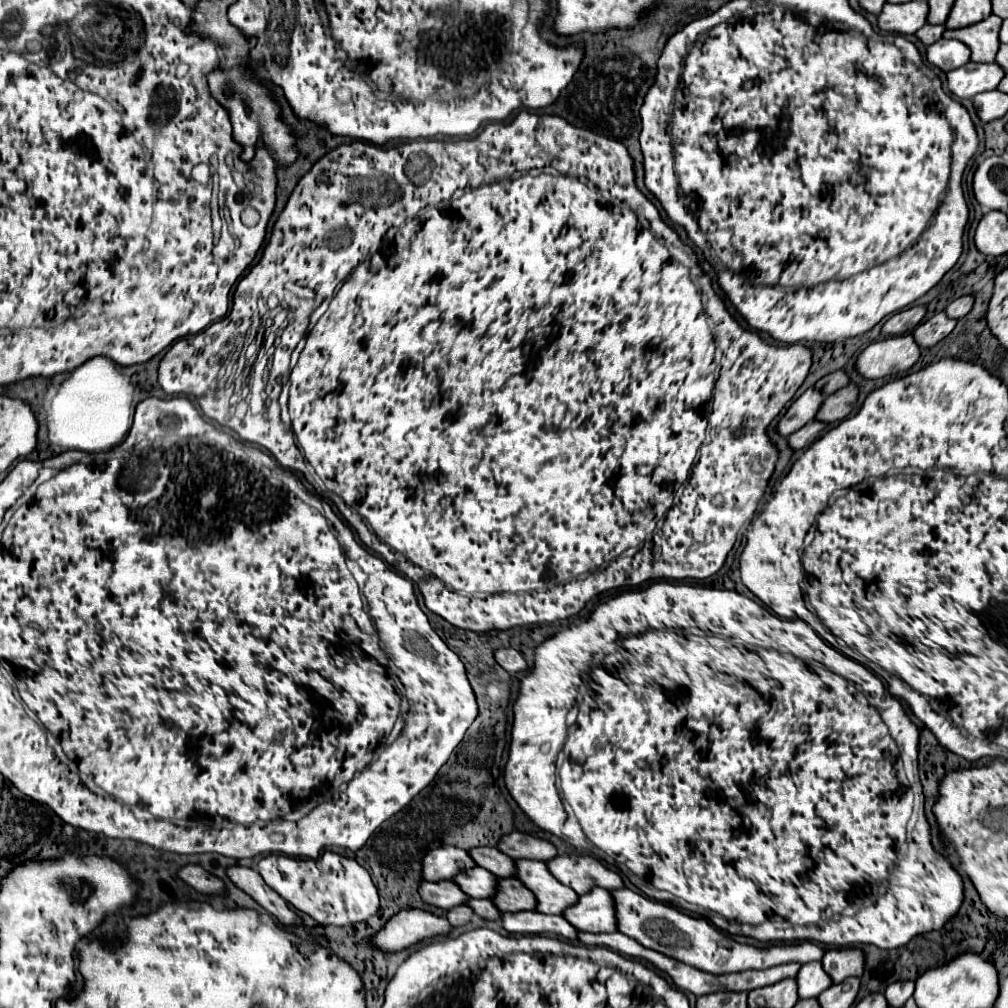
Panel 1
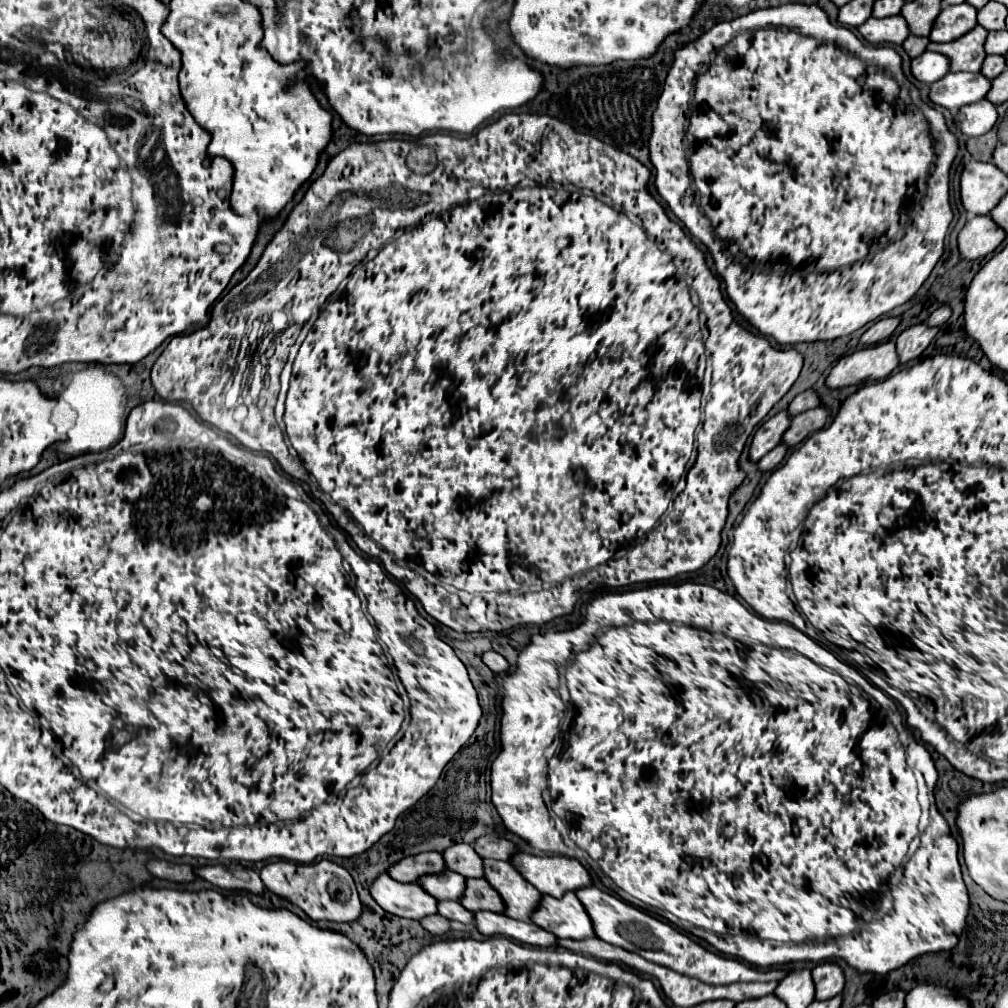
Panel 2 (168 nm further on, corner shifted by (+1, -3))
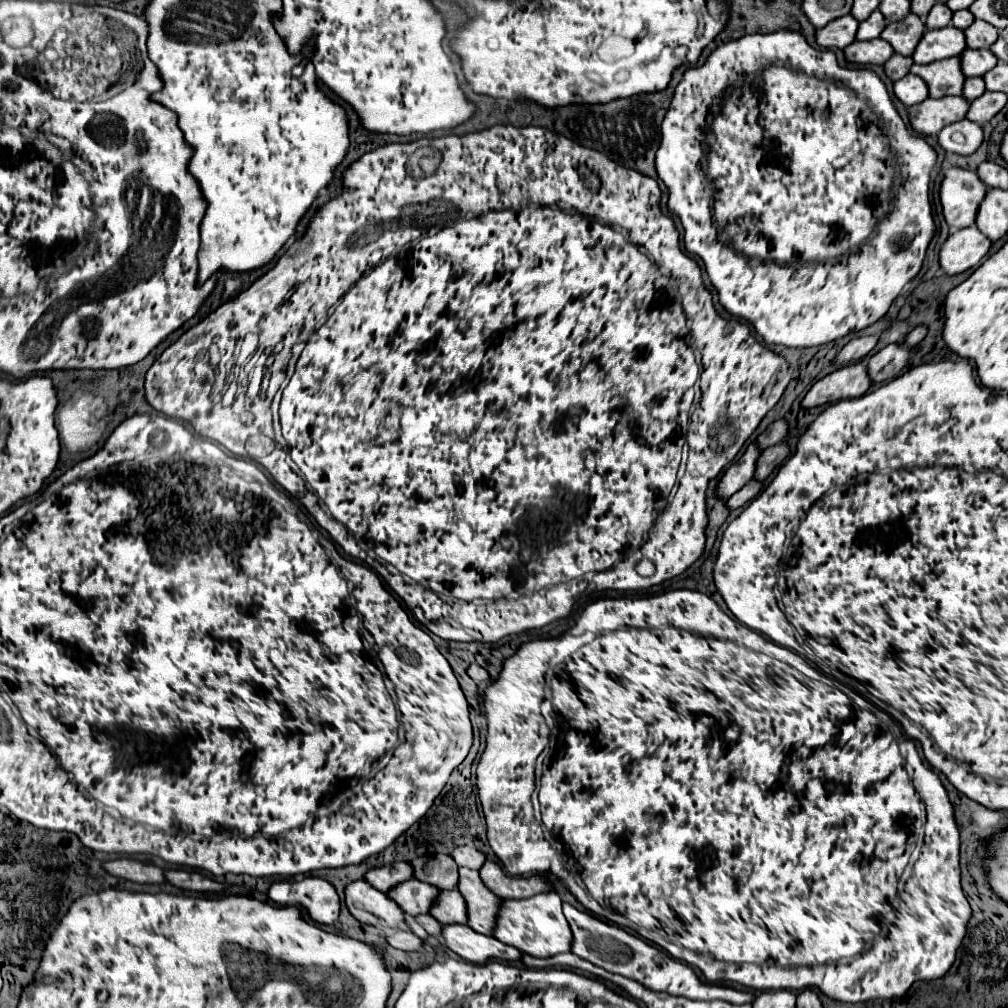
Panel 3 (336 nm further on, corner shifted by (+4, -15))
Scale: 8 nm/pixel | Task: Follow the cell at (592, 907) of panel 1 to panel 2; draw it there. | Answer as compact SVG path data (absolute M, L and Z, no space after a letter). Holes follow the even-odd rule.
M566 892L562 898L552 898L546 894L540 902L540 908L536 908L530 916L538 928L552 932L556 938L584 940L594 936L592 922L574 892Z

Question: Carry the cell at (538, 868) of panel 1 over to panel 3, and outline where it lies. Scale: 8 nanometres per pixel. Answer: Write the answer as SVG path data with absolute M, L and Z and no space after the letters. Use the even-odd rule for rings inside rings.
M459 868L457 890L465 896L467 902L467 912L469 912L467 924L475 928L475 932L493 934L497 924L495 920L499 916L499 908L503 900L485 886L477 870L469 870L469 868Z

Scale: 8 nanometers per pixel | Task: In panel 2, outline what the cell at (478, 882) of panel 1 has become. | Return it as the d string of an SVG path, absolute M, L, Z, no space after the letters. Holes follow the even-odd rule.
M450 870L422 876L416 880L416 884L420 884L420 888L424 888L428 894L436 896L436 900L458 900L464 894L464 876Z

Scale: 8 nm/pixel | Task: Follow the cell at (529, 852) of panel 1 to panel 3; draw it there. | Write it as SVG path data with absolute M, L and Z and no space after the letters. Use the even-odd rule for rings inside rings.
M459 846L451 854L459 866L467 866L473 870L479 870L485 864L485 854L479 852L475 846Z

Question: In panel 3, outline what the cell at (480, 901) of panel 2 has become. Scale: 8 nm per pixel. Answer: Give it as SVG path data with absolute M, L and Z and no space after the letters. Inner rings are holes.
M441 890L437 902L433 904L431 912L441 924L465 924L467 922L467 902L461 898L459 890Z

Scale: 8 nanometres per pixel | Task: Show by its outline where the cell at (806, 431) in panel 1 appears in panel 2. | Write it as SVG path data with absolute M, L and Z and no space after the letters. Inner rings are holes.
M778 444L772 452L768 452L768 454L758 462L758 470L760 470L760 472L770 472L770 470L774 470L774 468L782 462L782 458L784 458L786 452L788 452L788 446Z

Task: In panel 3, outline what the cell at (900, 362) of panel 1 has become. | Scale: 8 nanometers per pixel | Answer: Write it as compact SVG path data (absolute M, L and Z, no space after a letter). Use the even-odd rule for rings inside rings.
M865 362L849 364L843 370L835 370L815 382L811 390L805 394L801 406L803 408L815 408L815 406L825 406L833 404L845 398L859 398L871 388L873 380L867 372Z

